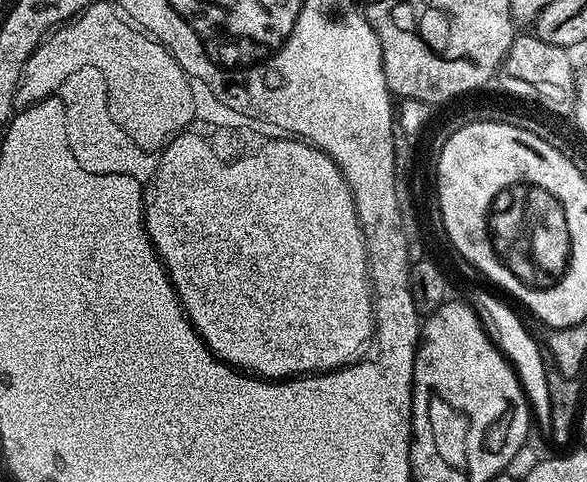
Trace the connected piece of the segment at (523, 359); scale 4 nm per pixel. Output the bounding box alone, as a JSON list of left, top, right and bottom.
[468,286,551,432]

